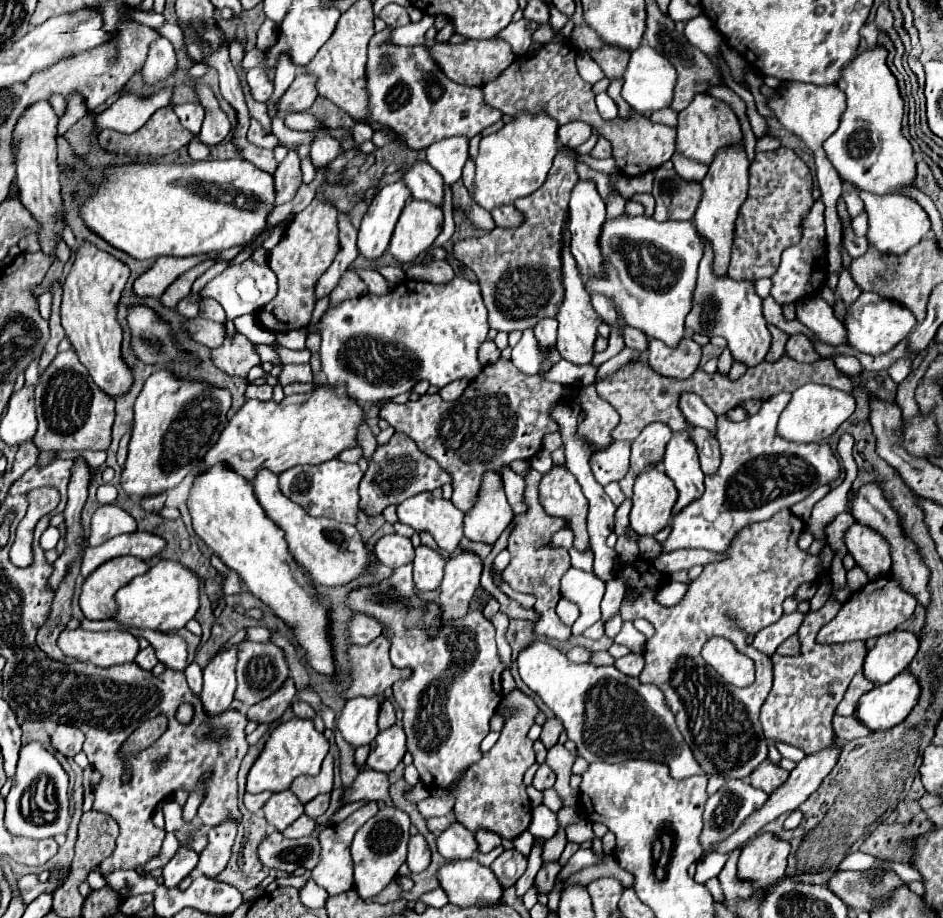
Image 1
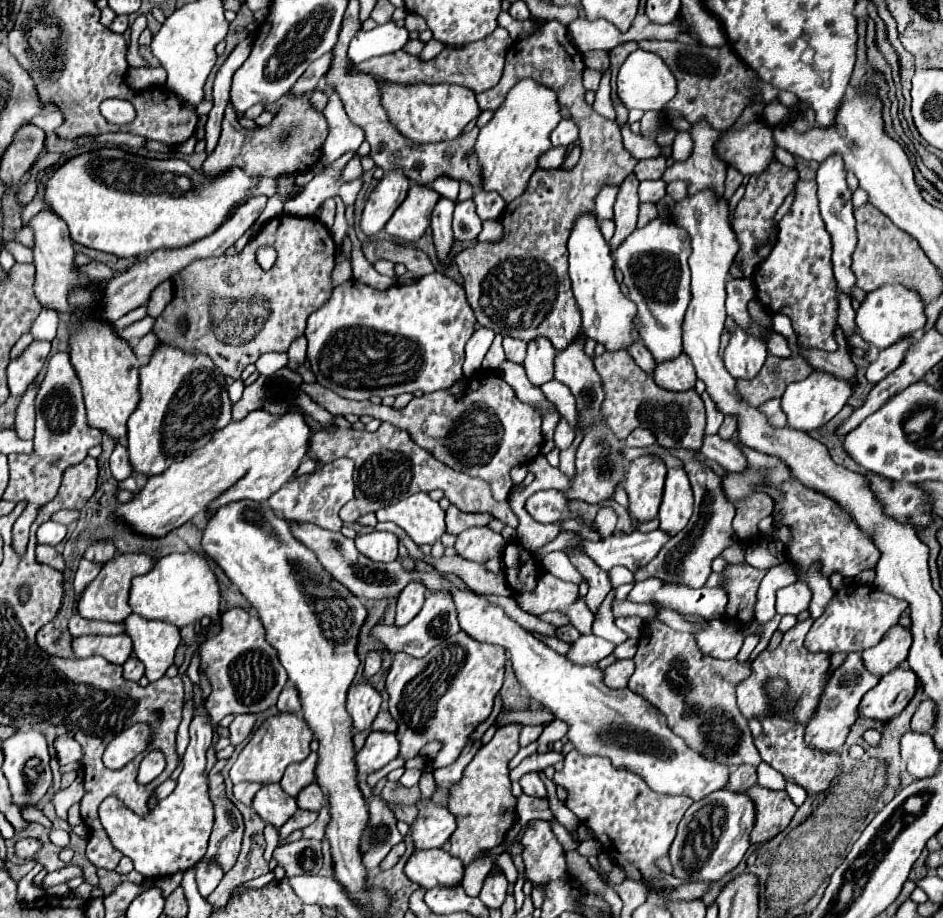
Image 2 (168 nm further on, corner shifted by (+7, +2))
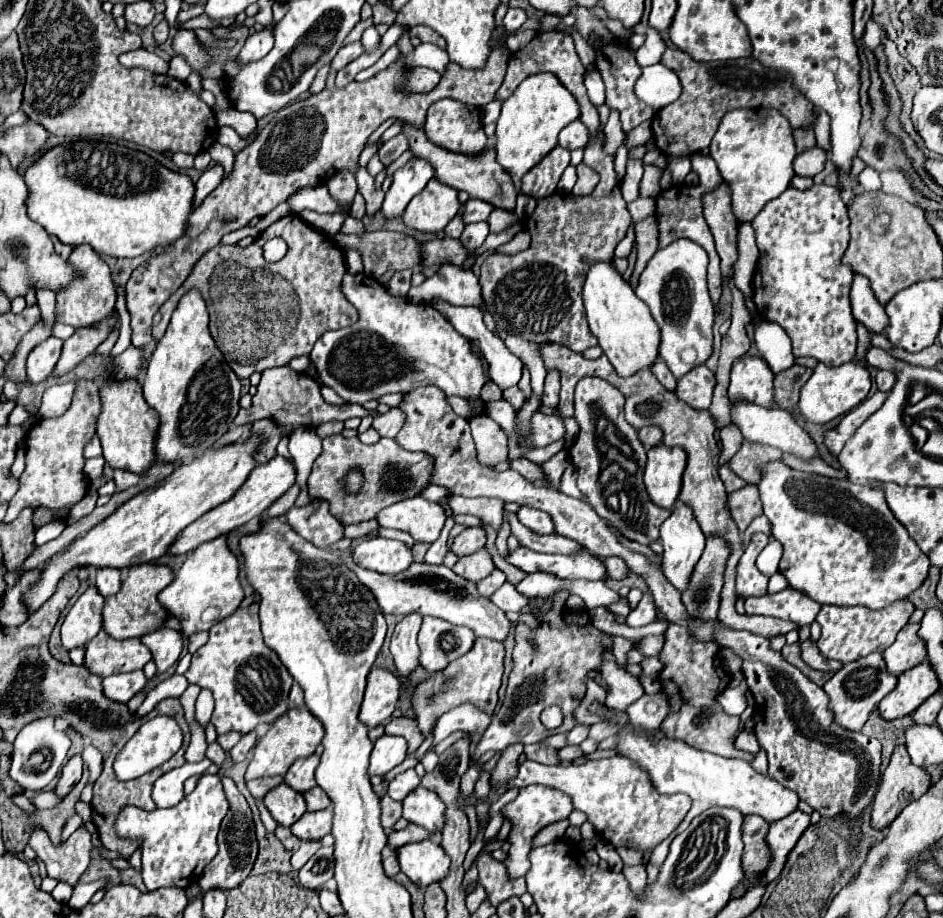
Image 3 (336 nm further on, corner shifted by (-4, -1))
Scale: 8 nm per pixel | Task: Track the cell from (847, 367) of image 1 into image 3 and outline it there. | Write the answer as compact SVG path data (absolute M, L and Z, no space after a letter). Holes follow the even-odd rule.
M825 183L813 185L807 191L789 187L777 199L769 201L751 221L751 225L755 229L759 247L759 259L753 277L753 293L759 315L787 331L795 357L815 357L829 367L853 361L857 353L857 331L849 303L853 271L847 263L843 263L843 255L849 245L849 217L847 205L841 201L837 187Z

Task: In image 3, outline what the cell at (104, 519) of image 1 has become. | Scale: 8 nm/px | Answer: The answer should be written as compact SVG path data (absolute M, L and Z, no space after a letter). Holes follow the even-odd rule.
M101 567L101 569L97 569L95 585L97 585L97 589L99 589L99 593L103 597L117 593L119 585L121 585L121 571L115 569L115 567Z

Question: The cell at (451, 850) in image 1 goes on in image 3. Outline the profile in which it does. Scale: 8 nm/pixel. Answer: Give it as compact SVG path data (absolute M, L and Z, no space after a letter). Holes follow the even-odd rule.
M417 787L405 799L405 819L427 829L431 835L437 835L445 827L445 803L429 789Z

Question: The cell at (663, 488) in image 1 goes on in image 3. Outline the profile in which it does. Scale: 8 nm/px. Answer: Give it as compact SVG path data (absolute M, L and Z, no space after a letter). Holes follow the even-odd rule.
M657 447L647 451L645 487L649 499L661 509L673 509L681 491L681 471L685 471L685 451L681 447Z

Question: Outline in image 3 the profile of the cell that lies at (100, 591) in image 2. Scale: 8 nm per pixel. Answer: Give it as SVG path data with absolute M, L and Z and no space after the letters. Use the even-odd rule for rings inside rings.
M131 565L123 571L121 589L115 595L109 595L103 605L103 629L115 639L141 637L149 631L155 631L161 621L167 617L167 611L157 603L157 593L163 591L173 581L173 571L167 565Z

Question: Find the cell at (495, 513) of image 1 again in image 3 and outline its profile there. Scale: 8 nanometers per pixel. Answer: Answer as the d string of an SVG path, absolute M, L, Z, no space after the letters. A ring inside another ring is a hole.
M481 547L473 555L459 557L459 561L453 567L453 571L457 571L457 575L471 579L471 581L479 581L479 579L487 577L493 569L495 569L495 561L485 547Z

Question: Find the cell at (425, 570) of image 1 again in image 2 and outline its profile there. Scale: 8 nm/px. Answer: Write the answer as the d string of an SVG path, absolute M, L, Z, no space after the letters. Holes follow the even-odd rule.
M410 582L404 588L404 592L398 596L394 626L408 624L418 614L418 610L422 608L424 598L426 598L426 588L422 584L418 584L418 582Z

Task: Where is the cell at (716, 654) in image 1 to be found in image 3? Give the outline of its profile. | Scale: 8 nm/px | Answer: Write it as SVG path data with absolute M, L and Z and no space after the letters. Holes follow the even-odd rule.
M807 639L807 641L801 641L801 659L813 667L813 669L819 669L819 671L839 671L841 669L841 663L837 661L831 661L831 659L825 659L819 651L817 651L817 645Z

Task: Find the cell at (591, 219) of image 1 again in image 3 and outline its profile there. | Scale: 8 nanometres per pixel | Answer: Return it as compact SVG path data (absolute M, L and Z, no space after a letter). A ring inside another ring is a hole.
M595 261L589 267L583 285L583 305L591 333L599 339L599 347L621 377L629 377L655 363L661 341L659 327L653 321L649 307L633 293L631 285L623 279L611 261Z

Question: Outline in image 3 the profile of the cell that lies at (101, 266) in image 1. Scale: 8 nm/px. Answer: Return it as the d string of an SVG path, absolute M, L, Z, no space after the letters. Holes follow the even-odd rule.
M105 357L103 379L99 385L101 411L97 415L97 437L103 447L103 457L111 467L125 467L129 471L145 471L155 461L153 441L157 431L157 413L143 399L139 379L117 379L113 373L113 357Z

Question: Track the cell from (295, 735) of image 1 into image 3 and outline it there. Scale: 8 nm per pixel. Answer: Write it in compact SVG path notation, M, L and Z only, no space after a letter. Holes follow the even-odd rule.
M305 707L289 709L285 715L281 715L281 719L277 719L271 725L267 735L263 735L257 741L257 745L253 749L253 759L245 773L245 781L259 779L259 777L273 777L273 775L283 777L297 759L311 757L315 753L315 749L321 745L321 739L323 739L323 725L317 717L313 717Z

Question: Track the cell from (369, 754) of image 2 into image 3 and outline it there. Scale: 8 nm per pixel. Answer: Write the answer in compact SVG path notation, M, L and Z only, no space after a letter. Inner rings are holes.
M383 735L373 743L369 775L383 777L387 771L403 763L407 757L407 741L403 737Z

